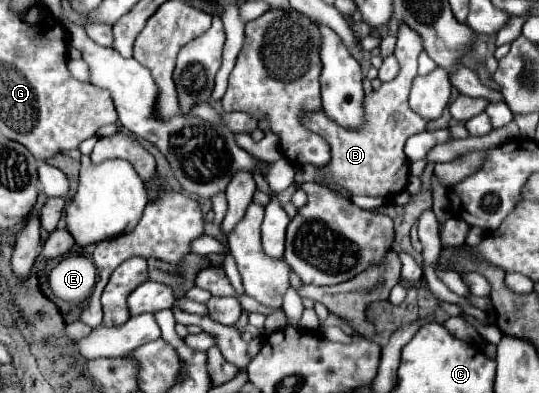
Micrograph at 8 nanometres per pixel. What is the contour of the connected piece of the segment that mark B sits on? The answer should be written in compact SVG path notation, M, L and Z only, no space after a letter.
M404 23L398 27L398 43L394 49L394 55L400 63L398 79L382 83L378 91L372 91L364 99L364 111L366 111L366 125L358 131L348 131L338 127L334 121L330 121L324 111L312 113L304 117L304 125L312 131L318 131L328 139L328 145L332 149L332 159L324 167L311 165L294 167L296 183L302 185L305 182L334 183L340 189L346 189L350 195L382 195L390 197L394 193L404 191L408 183L408 157L404 155L404 143L408 137L420 133L426 129L428 119L422 119L418 113L414 113L408 105L408 95L412 89L412 81L416 77L418 69L418 55L422 51L422 41L418 39L416 31L410 31Z

